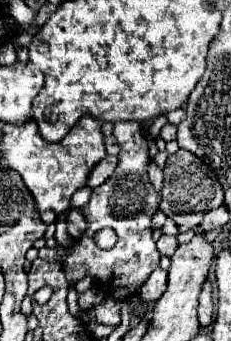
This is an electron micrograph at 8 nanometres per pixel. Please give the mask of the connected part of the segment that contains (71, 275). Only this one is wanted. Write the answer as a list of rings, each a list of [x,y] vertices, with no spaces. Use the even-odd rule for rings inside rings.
[[[138,121],[114,123],[114,137],[120,145],[120,155],[118,155],[120,163],[114,175],[104,185],[94,189],[90,203],[82,207],[82,213],[88,221],[88,229],[68,253],[62,247],[58,247],[60,263],[64,265],[68,281],[80,281],[84,275],[92,275],[100,279],[106,291],[112,291],[120,285],[140,287],[160,263],[160,253],[156,249],[156,241],[152,239],[152,223],[150,223],[152,215],[158,211],[160,195],[148,181],[148,163],[150,163],[148,141]],[[104,227],[112,227],[118,235],[118,243],[112,249],[100,249],[94,241],[96,231]]]

